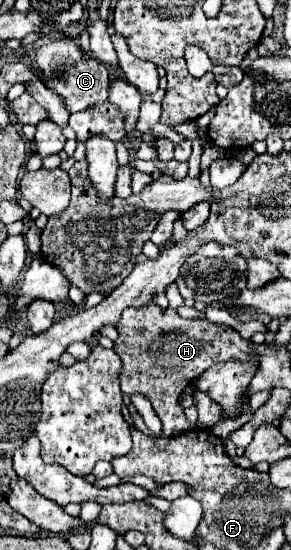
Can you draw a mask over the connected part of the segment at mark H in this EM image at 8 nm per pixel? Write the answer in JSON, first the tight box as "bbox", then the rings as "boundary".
{"bbox":[115,304,259,436],"boundary":[[[149,304],[145,308],[127,308],[117,324],[119,338],[115,340],[115,352],[123,360],[123,378],[121,378],[121,390],[123,394],[143,394],[151,400],[157,416],[163,422],[163,436],[179,436],[187,430],[191,430],[191,424],[187,422],[183,408],[179,406],[179,396],[183,390],[195,382],[199,374],[203,374],[209,366],[215,362],[229,362],[229,360],[239,360],[239,362],[259,362],[259,352],[253,348],[251,340],[241,338],[233,328],[225,324],[211,324],[207,320],[185,320],[181,318],[175,310],[171,308],[161,308],[157,304]]]}

